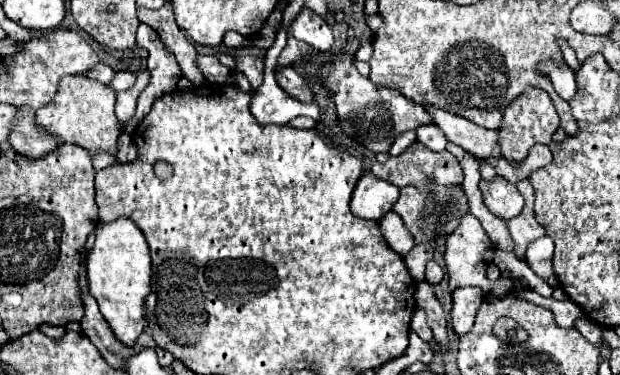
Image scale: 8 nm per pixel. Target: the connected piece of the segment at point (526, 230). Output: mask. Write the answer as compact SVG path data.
M521 180L517 184L517 188L523 188L523 186L525 186L525 190L521 190L521 192L525 194L523 196L525 198L525 206L523 206L519 216L515 216L515 218L511 218L507 222L509 224L509 232L513 236L513 242L515 242L515 254L517 256L523 256L523 252L525 252L529 242L545 236L545 230L535 220L535 212L533 212L533 200L535 198L533 198L533 188L531 188L529 180Z

